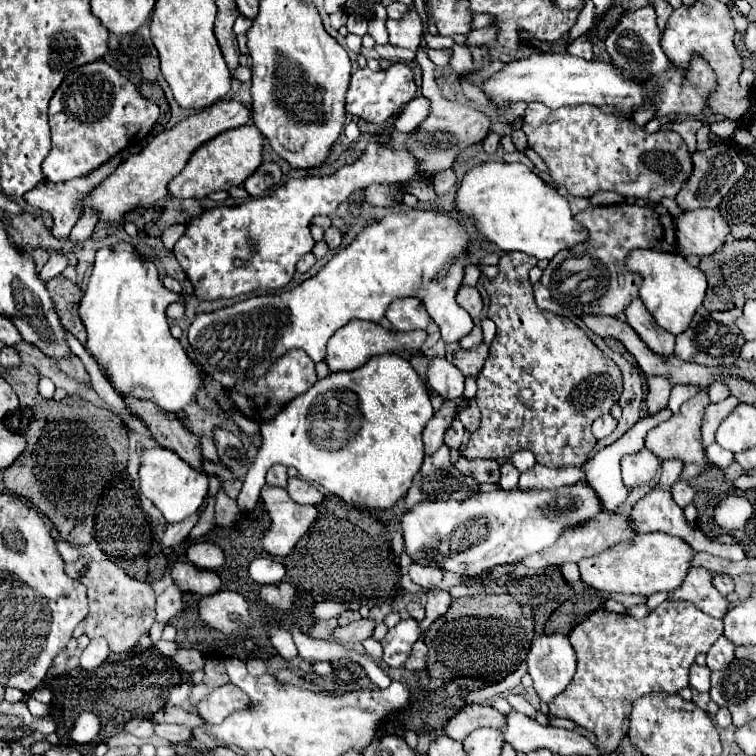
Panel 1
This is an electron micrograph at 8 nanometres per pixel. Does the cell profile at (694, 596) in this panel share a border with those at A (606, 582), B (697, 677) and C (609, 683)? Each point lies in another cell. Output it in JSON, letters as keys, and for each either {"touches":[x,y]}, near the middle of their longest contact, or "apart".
{"A":{"touches":[682,583]},"B":"apart","C":{"touches":[697,607]}}

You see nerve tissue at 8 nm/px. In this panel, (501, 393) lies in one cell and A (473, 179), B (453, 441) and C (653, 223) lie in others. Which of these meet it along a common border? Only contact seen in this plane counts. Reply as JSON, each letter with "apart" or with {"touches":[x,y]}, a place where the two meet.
{"A":{"touches":[523,253]},"B":{"touches":[463,442]},"C":{"touches":[544,309]}}

